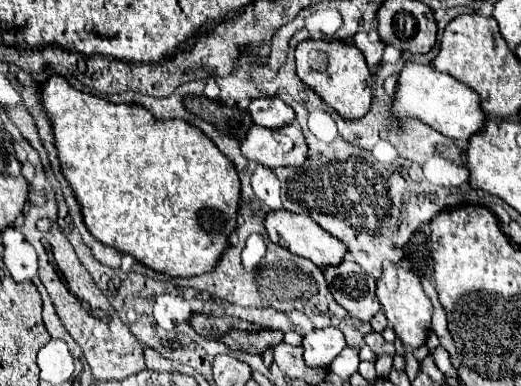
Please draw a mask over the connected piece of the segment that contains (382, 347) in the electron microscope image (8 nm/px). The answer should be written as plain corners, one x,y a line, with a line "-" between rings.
372,331
372,333
368,333
368,335
364,337
364,341
366,341
366,345
368,345
372,351
376,351
378,355
382,355
382,353
390,353
390,355
394,355
394,353
396,353
394,345
388,343
388,341
384,341
382,333

